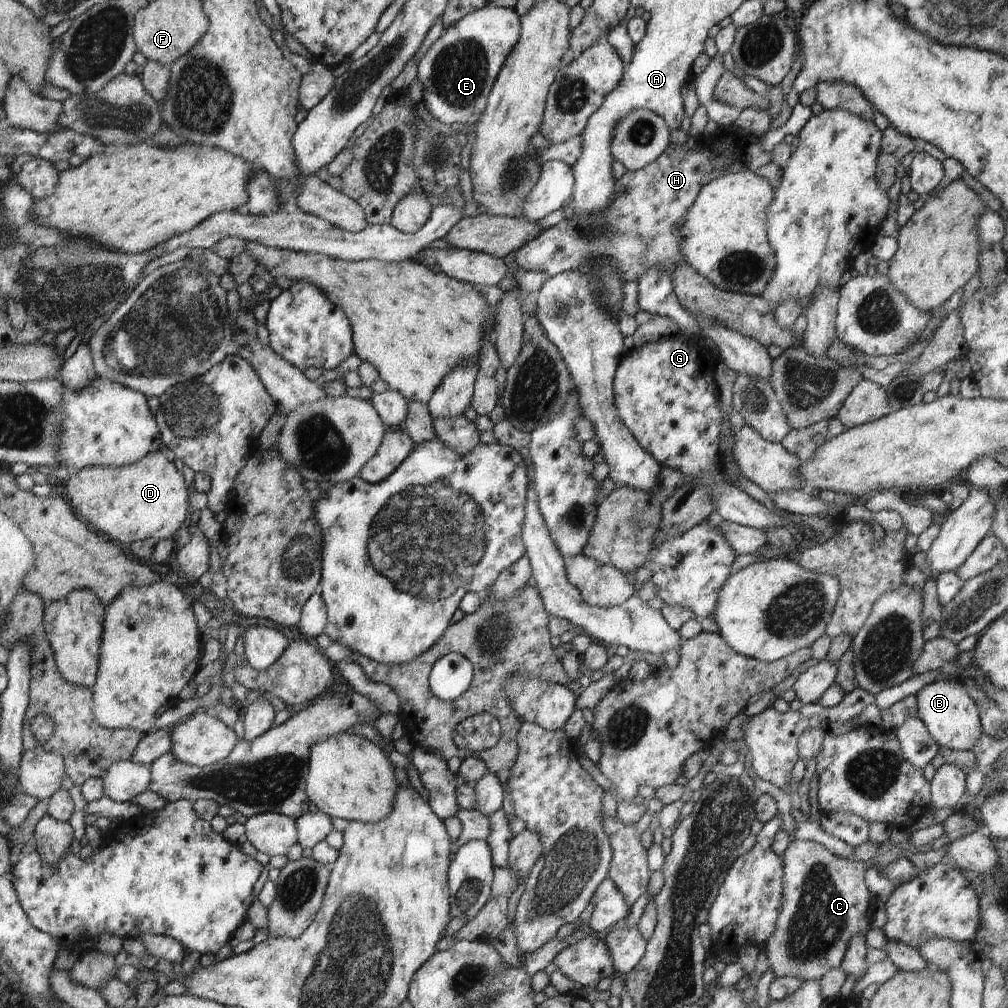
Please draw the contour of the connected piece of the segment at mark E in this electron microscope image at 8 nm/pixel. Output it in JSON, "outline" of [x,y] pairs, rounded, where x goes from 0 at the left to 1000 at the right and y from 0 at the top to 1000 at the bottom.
{"outline":[[[488,4],[459,16],[446,25],[439,35],[428,44],[415,63],[415,81],[419,83],[419,100],[423,109],[433,119],[442,123],[458,121],[470,124],[477,118],[483,104],[483,97],[492,76],[516,36],[517,16],[508,7],[491,7]]]}

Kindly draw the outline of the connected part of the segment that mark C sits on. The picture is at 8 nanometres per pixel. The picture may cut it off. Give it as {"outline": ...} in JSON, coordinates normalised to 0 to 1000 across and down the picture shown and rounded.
{"outline":[[[790,832],[777,847],[777,896],[768,925],[757,938],[770,969],[790,969],[795,973],[813,972],[821,963],[834,958],[842,933],[864,922],[864,909],[871,892],[861,883],[857,866],[861,859],[827,849],[814,837]]]}

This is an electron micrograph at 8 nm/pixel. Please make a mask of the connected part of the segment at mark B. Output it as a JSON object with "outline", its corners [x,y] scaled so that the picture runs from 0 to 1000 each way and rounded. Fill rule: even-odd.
{"outline":[[[943,672],[930,673],[917,680],[909,688],[909,709],[919,719],[925,732],[933,741],[947,745],[964,745],[965,740],[975,727],[971,704],[968,697],[960,690],[952,674]]]}

